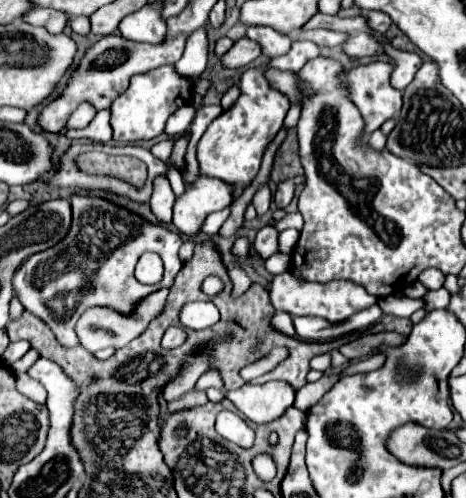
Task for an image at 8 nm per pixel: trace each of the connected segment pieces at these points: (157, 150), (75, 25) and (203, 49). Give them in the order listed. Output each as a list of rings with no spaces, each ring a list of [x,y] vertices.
[[[175,138],[161,140],[161,142],[157,142],[157,144],[151,148],[151,152],[153,152],[153,154],[159,158],[159,160],[167,162],[167,160],[169,160],[169,154],[173,152],[173,144],[175,144]]]
[[[73,18],[69,22],[69,26],[73,28],[75,34],[81,34],[81,36],[87,36],[91,32],[91,24],[89,24],[89,18]]]
[[[203,26],[187,38],[185,52],[175,64],[175,72],[179,72],[179,76],[201,76],[201,72],[207,66],[207,46],[207,26]]]

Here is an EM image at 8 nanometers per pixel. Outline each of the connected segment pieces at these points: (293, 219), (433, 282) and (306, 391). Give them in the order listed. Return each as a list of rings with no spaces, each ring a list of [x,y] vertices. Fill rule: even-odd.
[[[295,212],[295,214],[287,214],[283,220],[271,220],[271,224],[275,224],[275,228],[281,228],[281,230],[285,230],[285,228],[295,228],[295,230],[303,230],[303,216],[299,216],[299,212]]]
[[[429,268],[429,270],[419,274],[419,282],[423,286],[427,286],[429,290],[439,290],[443,286],[443,282],[445,282],[445,274],[439,268]]]
[[[333,372],[333,374],[323,374],[317,382],[311,382],[311,384],[305,384],[305,386],[301,386],[297,392],[295,392],[295,408],[299,408],[299,410],[303,410],[303,412],[307,412],[311,406],[315,406],[321,398],[323,398],[323,394],[339,380],[341,376],[337,374],[337,372]]]

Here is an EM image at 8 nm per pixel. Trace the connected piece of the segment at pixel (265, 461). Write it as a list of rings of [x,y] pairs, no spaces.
[[[257,454],[253,460],[253,470],[255,474],[263,480],[263,482],[271,482],[277,474],[277,466],[275,466],[275,460],[269,456],[269,454]]]

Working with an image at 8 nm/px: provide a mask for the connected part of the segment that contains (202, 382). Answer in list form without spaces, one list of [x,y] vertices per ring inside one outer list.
[[[207,370],[199,380],[197,380],[197,390],[201,392],[207,392],[209,388],[217,388],[217,390],[223,390],[223,380],[221,380],[221,374],[217,370]]]

